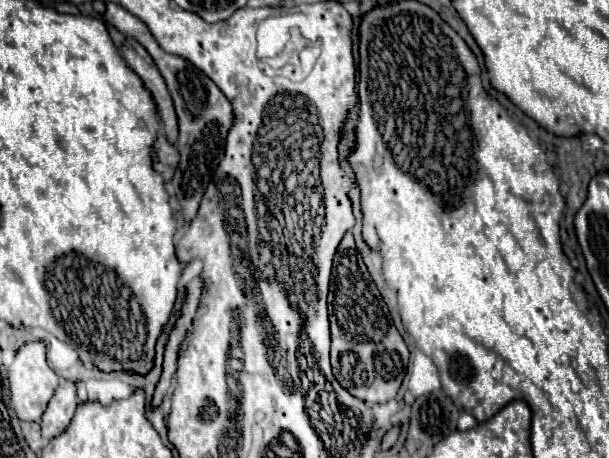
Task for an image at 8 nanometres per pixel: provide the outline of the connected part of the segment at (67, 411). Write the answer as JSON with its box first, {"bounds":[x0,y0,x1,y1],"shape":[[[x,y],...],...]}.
{"bounds":[42,382,78,440],"shape":[[[62,382],[48,402],[48,408],[42,416],[42,436],[46,440],[52,440],[54,436],[60,436],[70,426],[70,420],[74,418],[74,412],[78,408],[78,396],[76,396],[76,384],[74,382]]]}

